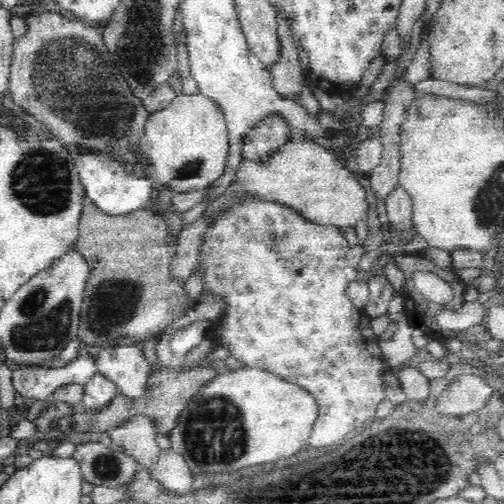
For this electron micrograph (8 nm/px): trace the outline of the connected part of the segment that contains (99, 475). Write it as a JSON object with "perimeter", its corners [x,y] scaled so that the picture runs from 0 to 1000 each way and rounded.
{"perimeter":[[[198,877],[159,881],[145,903],[157,911],[169,952],[188,964],[258,964],[286,931],[276,909],[262,899]]]}

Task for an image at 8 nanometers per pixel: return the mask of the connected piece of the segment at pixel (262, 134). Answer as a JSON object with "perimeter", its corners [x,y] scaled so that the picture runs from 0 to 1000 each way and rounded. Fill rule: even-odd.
{"perimeter":[[[548,222],[518,230],[480,270],[478,310],[520,312],[575,278],[579,252]]]}

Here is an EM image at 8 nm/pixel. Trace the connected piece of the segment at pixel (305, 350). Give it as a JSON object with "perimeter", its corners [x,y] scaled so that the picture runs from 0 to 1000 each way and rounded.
{"perimeter":[[[502,399],[480,415],[444,425],[440,435],[429,440],[429,450],[421,452],[409,468],[409,482],[401,488],[401,506],[395,518],[395,522],[405,522],[413,530],[409,560],[405,560],[407,571],[448,585],[452,597],[456,597],[456,607],[433,631],[425,631],[429,651],[421,653],[429,653],[425,673],[433,683],[452,687],[462,706],[464,702],[480,702],[488,722],[516,722],[516,730],[540,730],[544,738],[556,738],[556,746],[563,746],[563,754],[603,762],[607,770],[619,770],[619,778],[627,778],[627,786],[635,794],[635,845],[627,845],[619,853],[619,869],[615,869],[619,885],[635,885],[635,881],[659,885],[659,881],[667,881],[667,873],[683,873],[683,865],[694,853],[702,853],[706,845],[714,845],[726,833],[742,829],[748,804],[762,792],[754,762],[754,744],[762,738],[760,706],[752,696],[746,665],[732,649],[730,625],[710,615],[690,595],[687,583],[690,562],[708,554],[710,536],[688,526],[687,506],[694,482],[681,454],[663,444],[627,444],[605,437],[587,419],[571,415],[571,411],[556,411],[556,407],[542,403],[504,403]]]}

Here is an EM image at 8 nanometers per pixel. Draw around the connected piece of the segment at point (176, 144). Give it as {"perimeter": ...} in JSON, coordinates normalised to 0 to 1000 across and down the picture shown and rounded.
{"perimeter":[[[401,187],[351,190],[333,210],[296,224],[276,274],[280,317],[294,327],[312,381],[377,381],[440,349],[456,302],[452,248],[438,214]]]}

